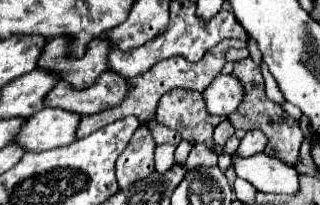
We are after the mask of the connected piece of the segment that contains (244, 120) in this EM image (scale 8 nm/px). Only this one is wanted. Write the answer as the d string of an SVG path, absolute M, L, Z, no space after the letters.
M250 57L234 63L232 77L242 81L242 85L244 85L244 101L236 107L236 113L232 113L232 117L228 117L230 123L234 125L234 129L244 129L244 131L262 129L262 133L270 139L270 143L268 143L264 153L272 155L276 159L282 159L284 163L294 167L300 161L300 145L304 141L304 137L300 135L298 121L294 117L290 117L288 113L284 113L284 109L278 103L274 103L274 101L270 101L266 97L266 93L264 93L264 79L262 79L260 67Z

